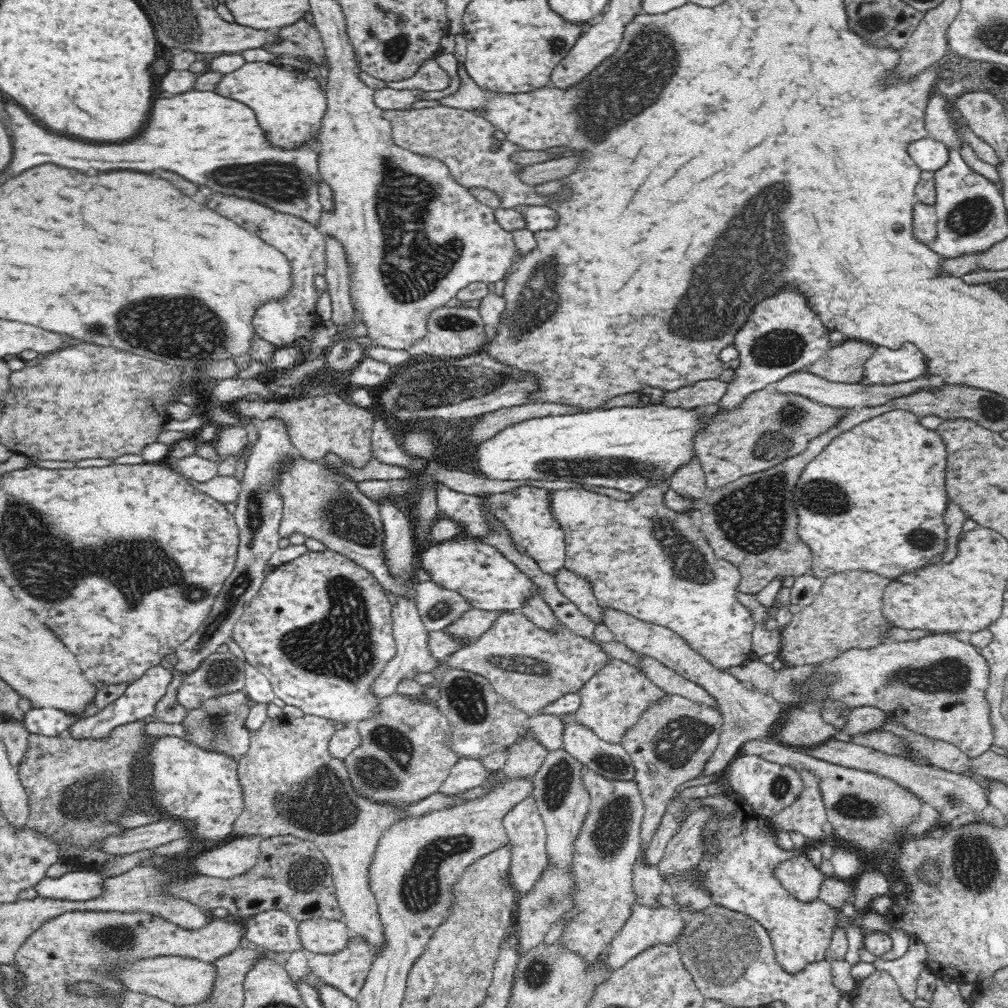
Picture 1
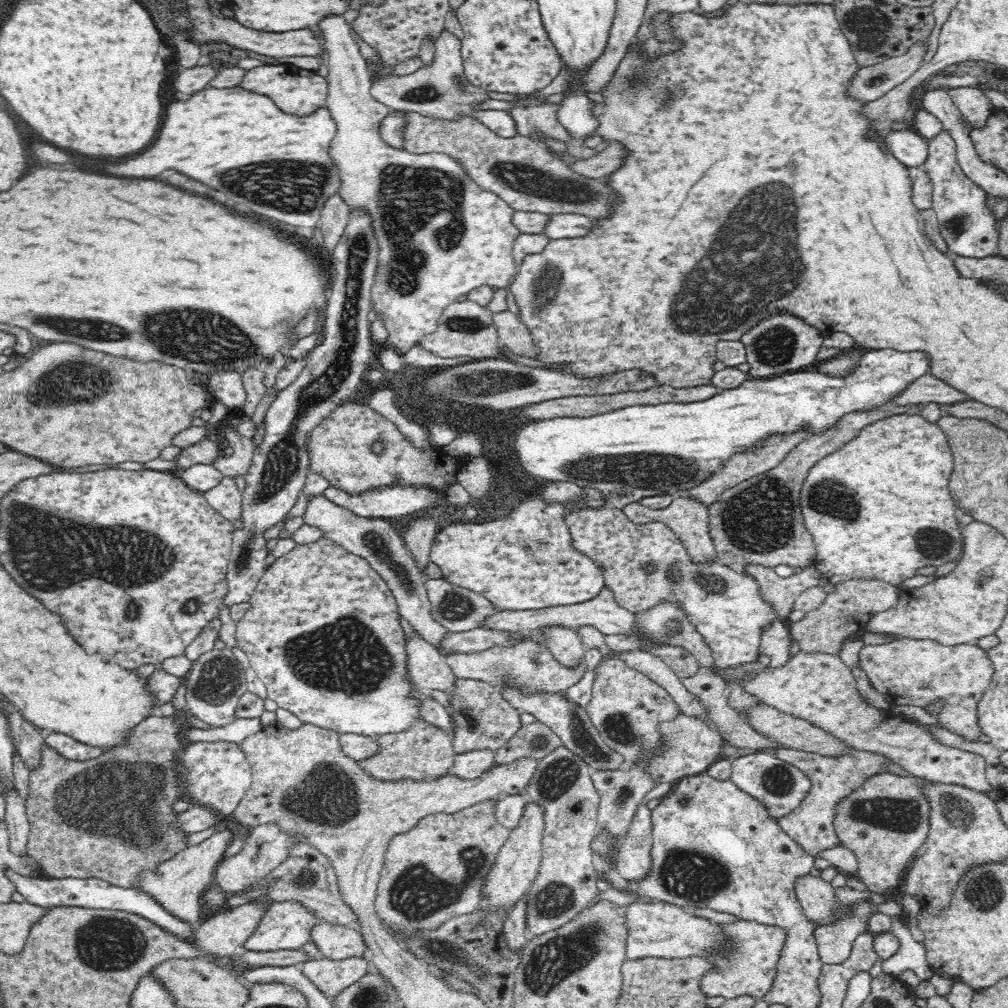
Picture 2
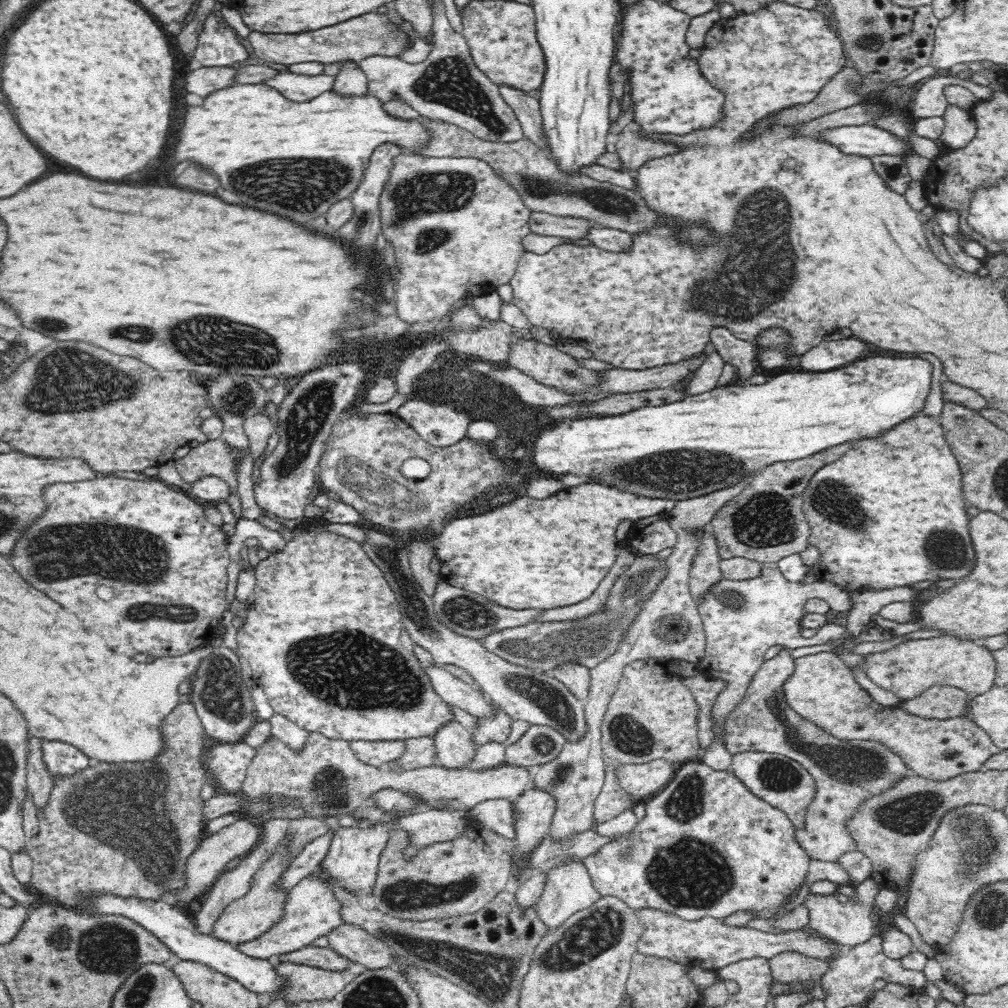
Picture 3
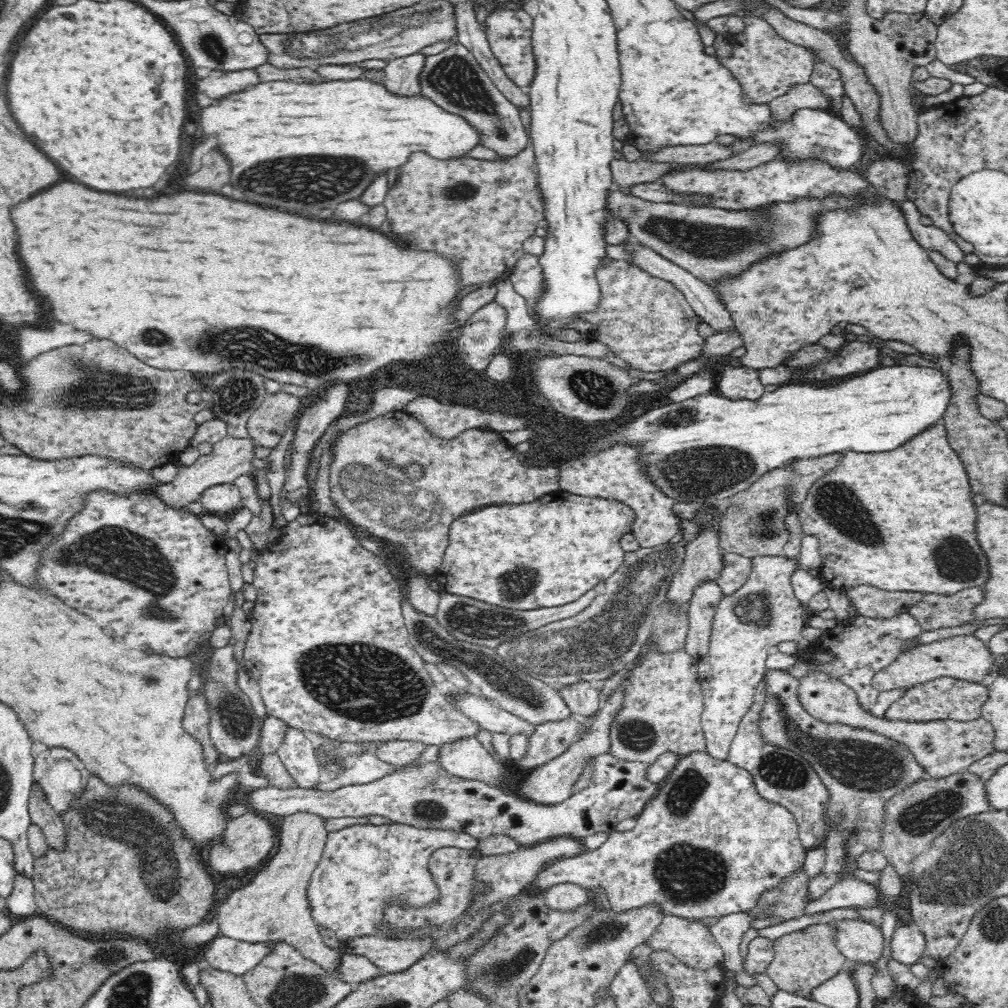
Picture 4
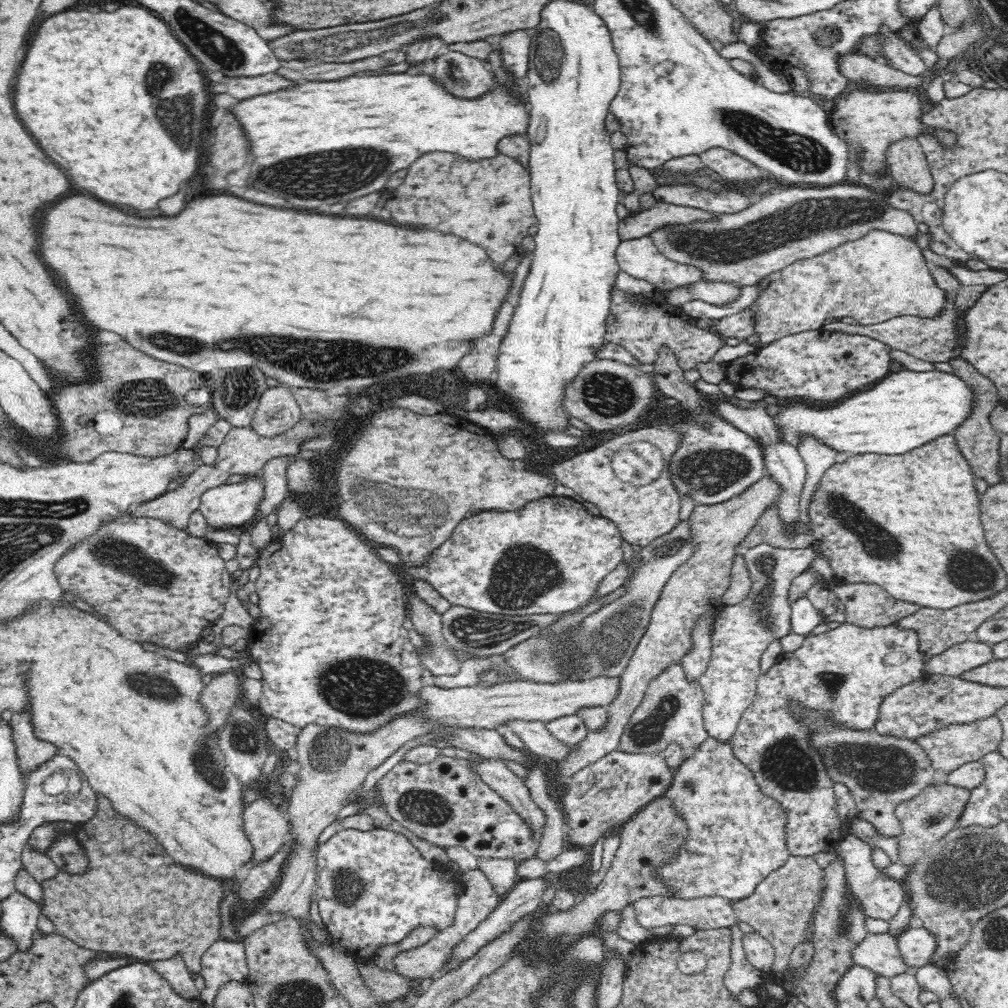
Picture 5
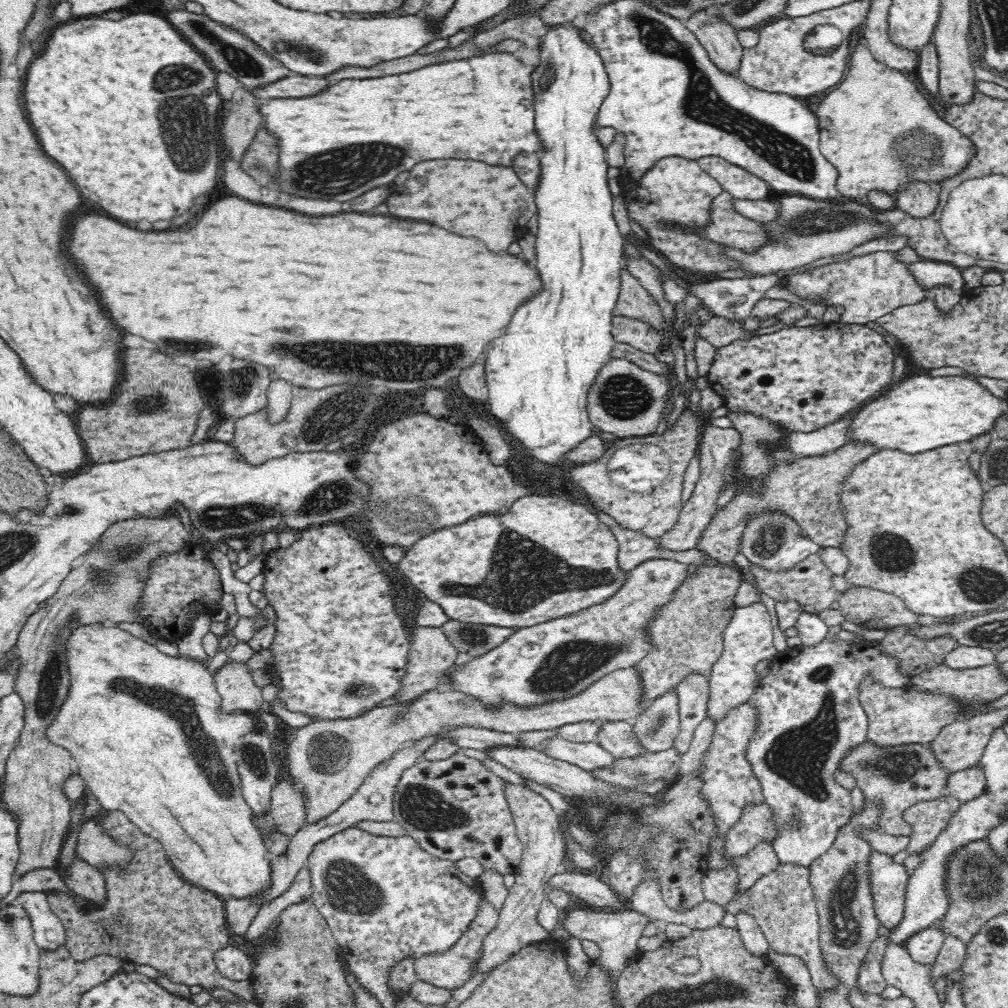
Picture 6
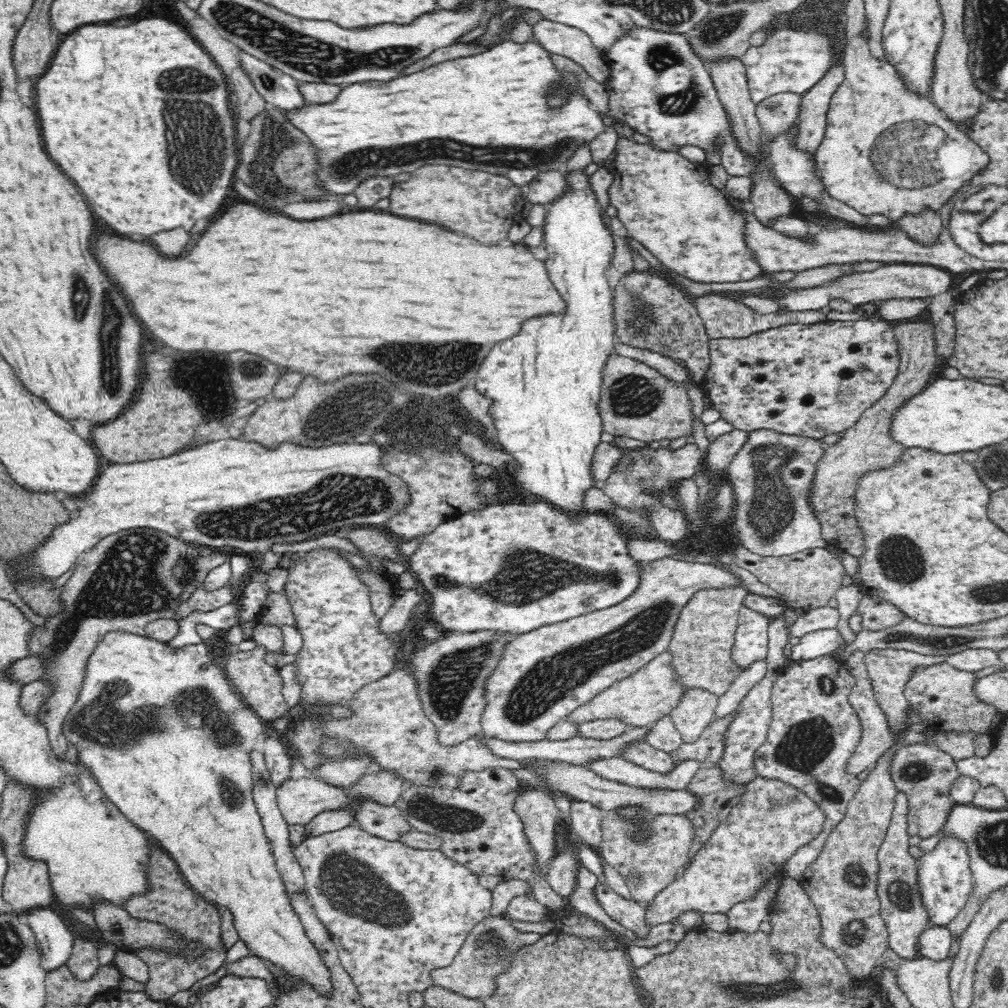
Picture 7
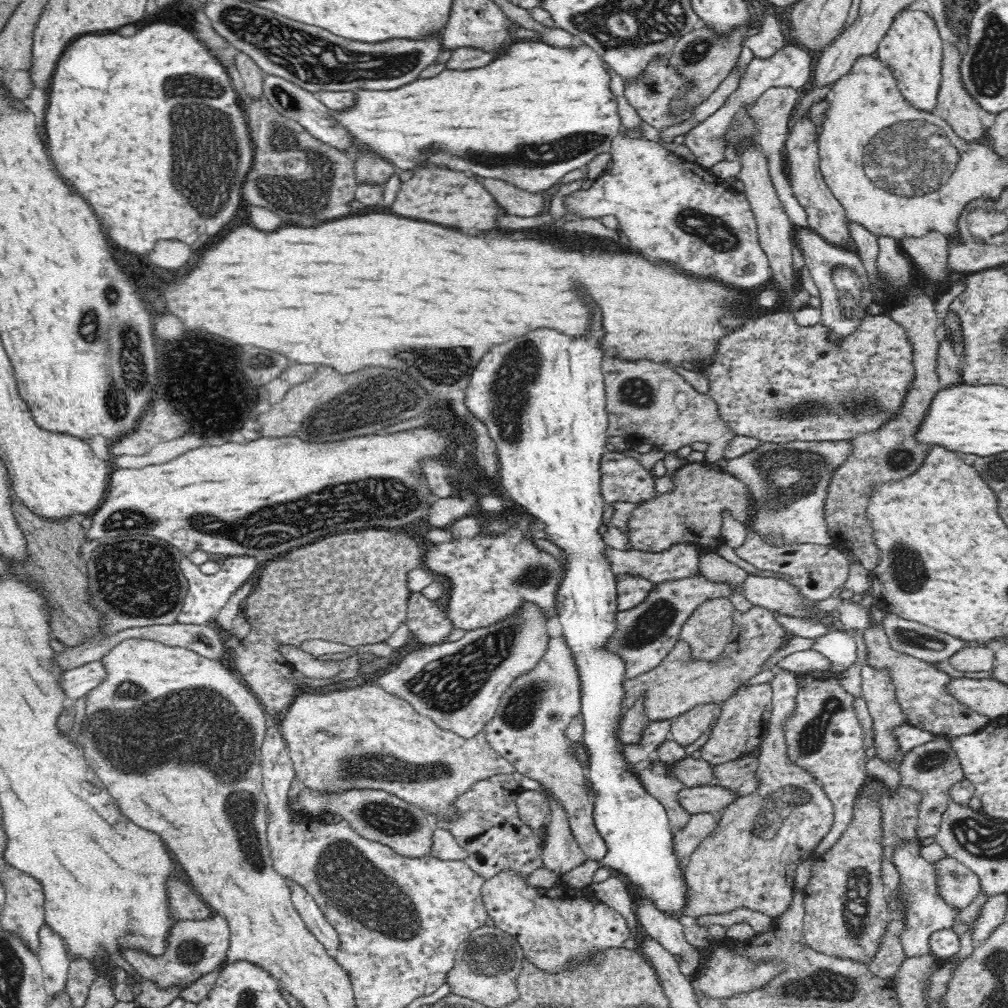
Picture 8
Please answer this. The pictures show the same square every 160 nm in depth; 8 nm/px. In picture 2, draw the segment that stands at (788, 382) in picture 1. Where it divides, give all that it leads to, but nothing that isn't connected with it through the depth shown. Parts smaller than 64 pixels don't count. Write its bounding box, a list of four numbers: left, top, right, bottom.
[884,374,967,406]

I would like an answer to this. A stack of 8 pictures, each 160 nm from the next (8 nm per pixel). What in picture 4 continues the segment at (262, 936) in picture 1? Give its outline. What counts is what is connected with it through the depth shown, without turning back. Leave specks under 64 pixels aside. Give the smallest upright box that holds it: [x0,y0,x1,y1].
[203,822,479,976]

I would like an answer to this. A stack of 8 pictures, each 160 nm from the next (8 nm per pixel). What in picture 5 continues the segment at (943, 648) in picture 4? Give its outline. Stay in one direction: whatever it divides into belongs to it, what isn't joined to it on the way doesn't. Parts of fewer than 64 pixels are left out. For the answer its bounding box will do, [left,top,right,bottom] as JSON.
[924,637,994,677]

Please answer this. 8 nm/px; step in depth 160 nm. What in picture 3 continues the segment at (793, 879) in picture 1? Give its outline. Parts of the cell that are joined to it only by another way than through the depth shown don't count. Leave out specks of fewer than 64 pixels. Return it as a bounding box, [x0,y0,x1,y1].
[804,879,881,947]

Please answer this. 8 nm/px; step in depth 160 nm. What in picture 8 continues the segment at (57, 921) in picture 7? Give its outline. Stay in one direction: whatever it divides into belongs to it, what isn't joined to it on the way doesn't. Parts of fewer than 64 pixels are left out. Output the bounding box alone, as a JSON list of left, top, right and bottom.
[38,922,71,997]

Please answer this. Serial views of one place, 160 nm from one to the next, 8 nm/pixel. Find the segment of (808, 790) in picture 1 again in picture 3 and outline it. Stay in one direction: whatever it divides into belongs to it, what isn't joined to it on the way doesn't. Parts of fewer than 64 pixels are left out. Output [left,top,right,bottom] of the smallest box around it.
[681,645,914,862]

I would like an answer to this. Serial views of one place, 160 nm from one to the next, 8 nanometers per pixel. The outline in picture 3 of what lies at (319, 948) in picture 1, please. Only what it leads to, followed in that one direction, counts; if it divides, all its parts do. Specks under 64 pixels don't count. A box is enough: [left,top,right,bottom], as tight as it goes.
[326,922,395,970]

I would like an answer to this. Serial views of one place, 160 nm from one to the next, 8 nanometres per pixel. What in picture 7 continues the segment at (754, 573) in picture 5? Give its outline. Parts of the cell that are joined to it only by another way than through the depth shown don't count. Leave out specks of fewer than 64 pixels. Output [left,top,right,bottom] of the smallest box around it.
[730,428,828,674]

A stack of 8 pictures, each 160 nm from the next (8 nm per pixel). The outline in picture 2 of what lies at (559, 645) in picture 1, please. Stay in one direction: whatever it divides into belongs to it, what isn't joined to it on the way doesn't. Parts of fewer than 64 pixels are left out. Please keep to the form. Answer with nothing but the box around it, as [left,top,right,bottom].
[446,632,587,693]

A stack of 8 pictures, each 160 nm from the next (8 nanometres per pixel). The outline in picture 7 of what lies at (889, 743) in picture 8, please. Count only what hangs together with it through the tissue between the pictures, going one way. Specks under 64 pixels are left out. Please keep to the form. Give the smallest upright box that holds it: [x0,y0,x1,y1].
[798,649,945,981]

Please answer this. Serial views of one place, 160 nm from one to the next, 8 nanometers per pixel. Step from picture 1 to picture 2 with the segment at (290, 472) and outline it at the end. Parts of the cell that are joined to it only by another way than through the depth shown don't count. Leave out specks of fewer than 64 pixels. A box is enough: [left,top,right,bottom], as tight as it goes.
[302,494,447,647]

